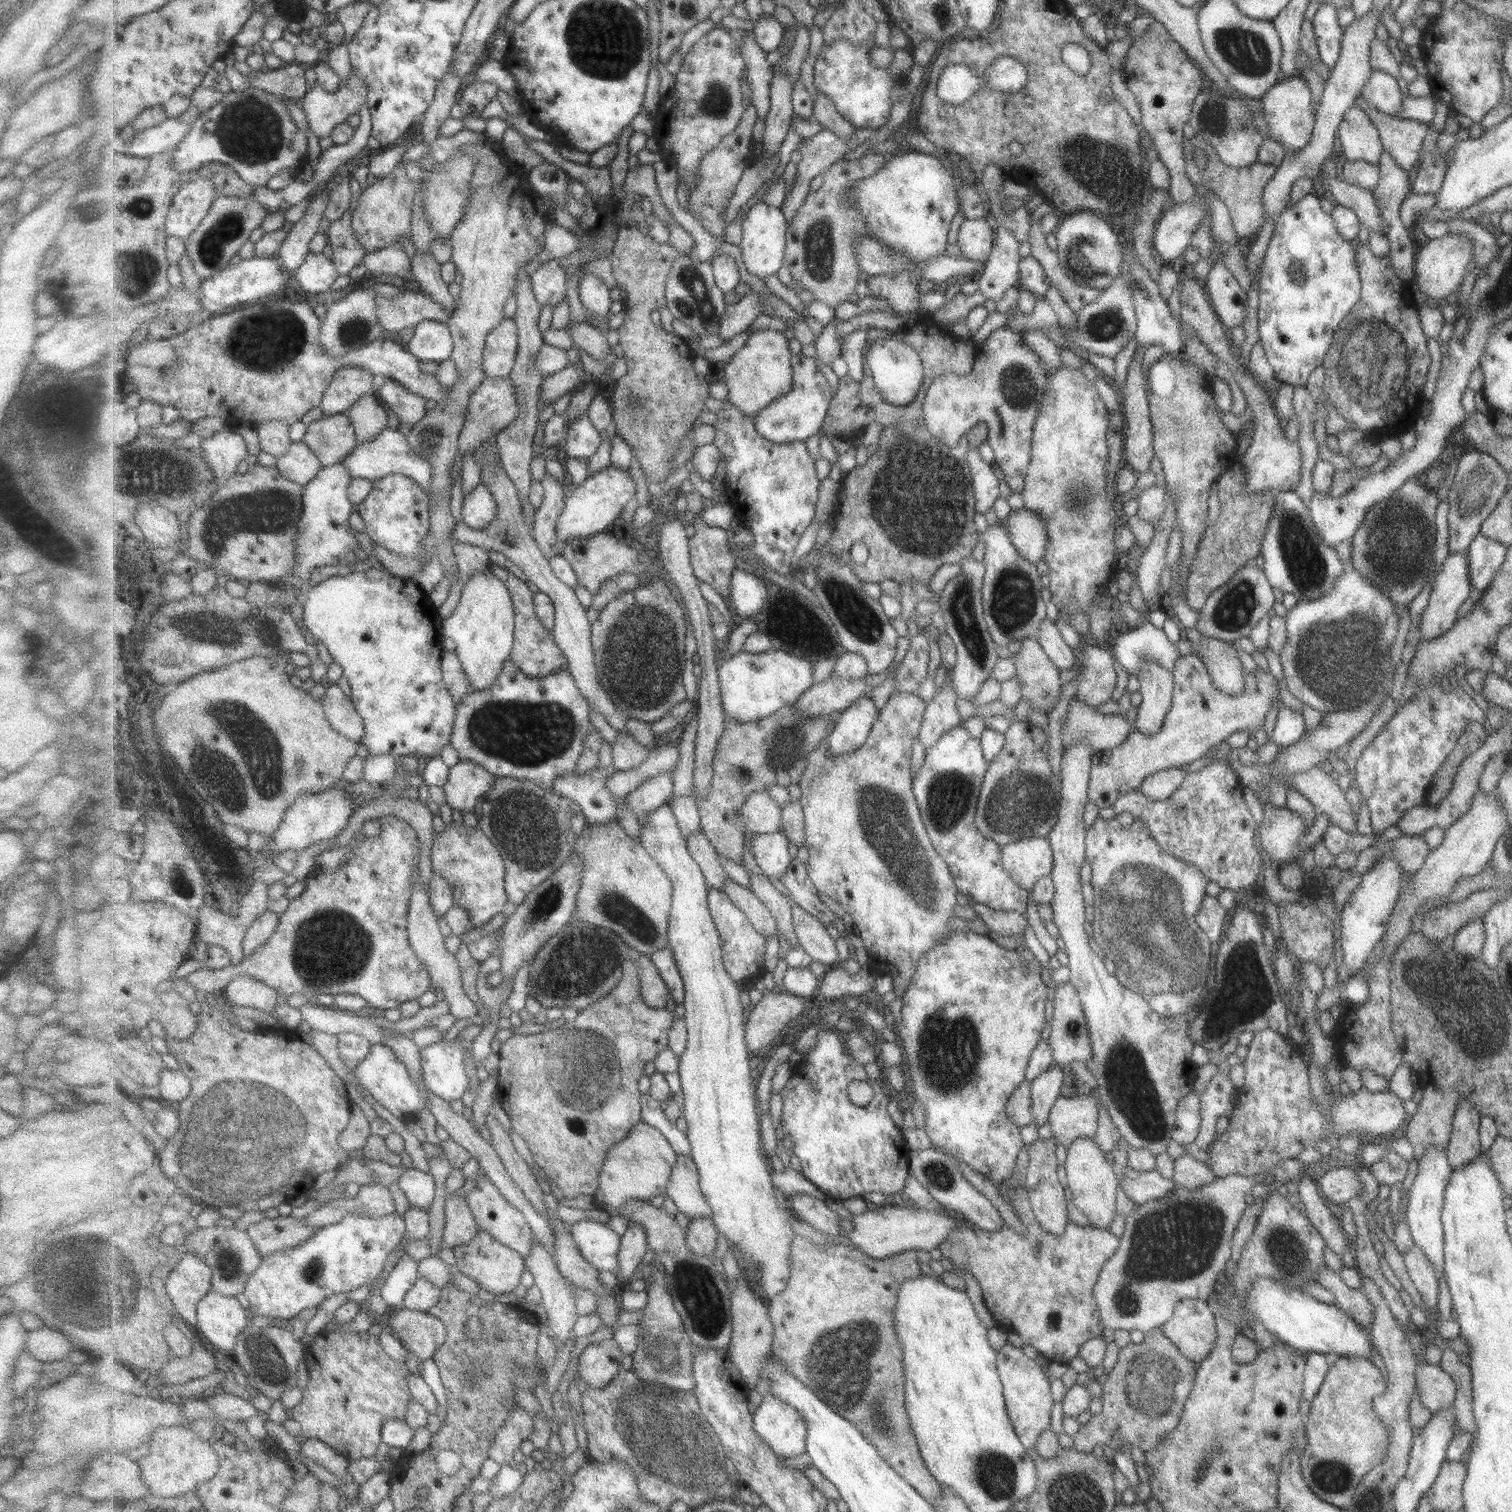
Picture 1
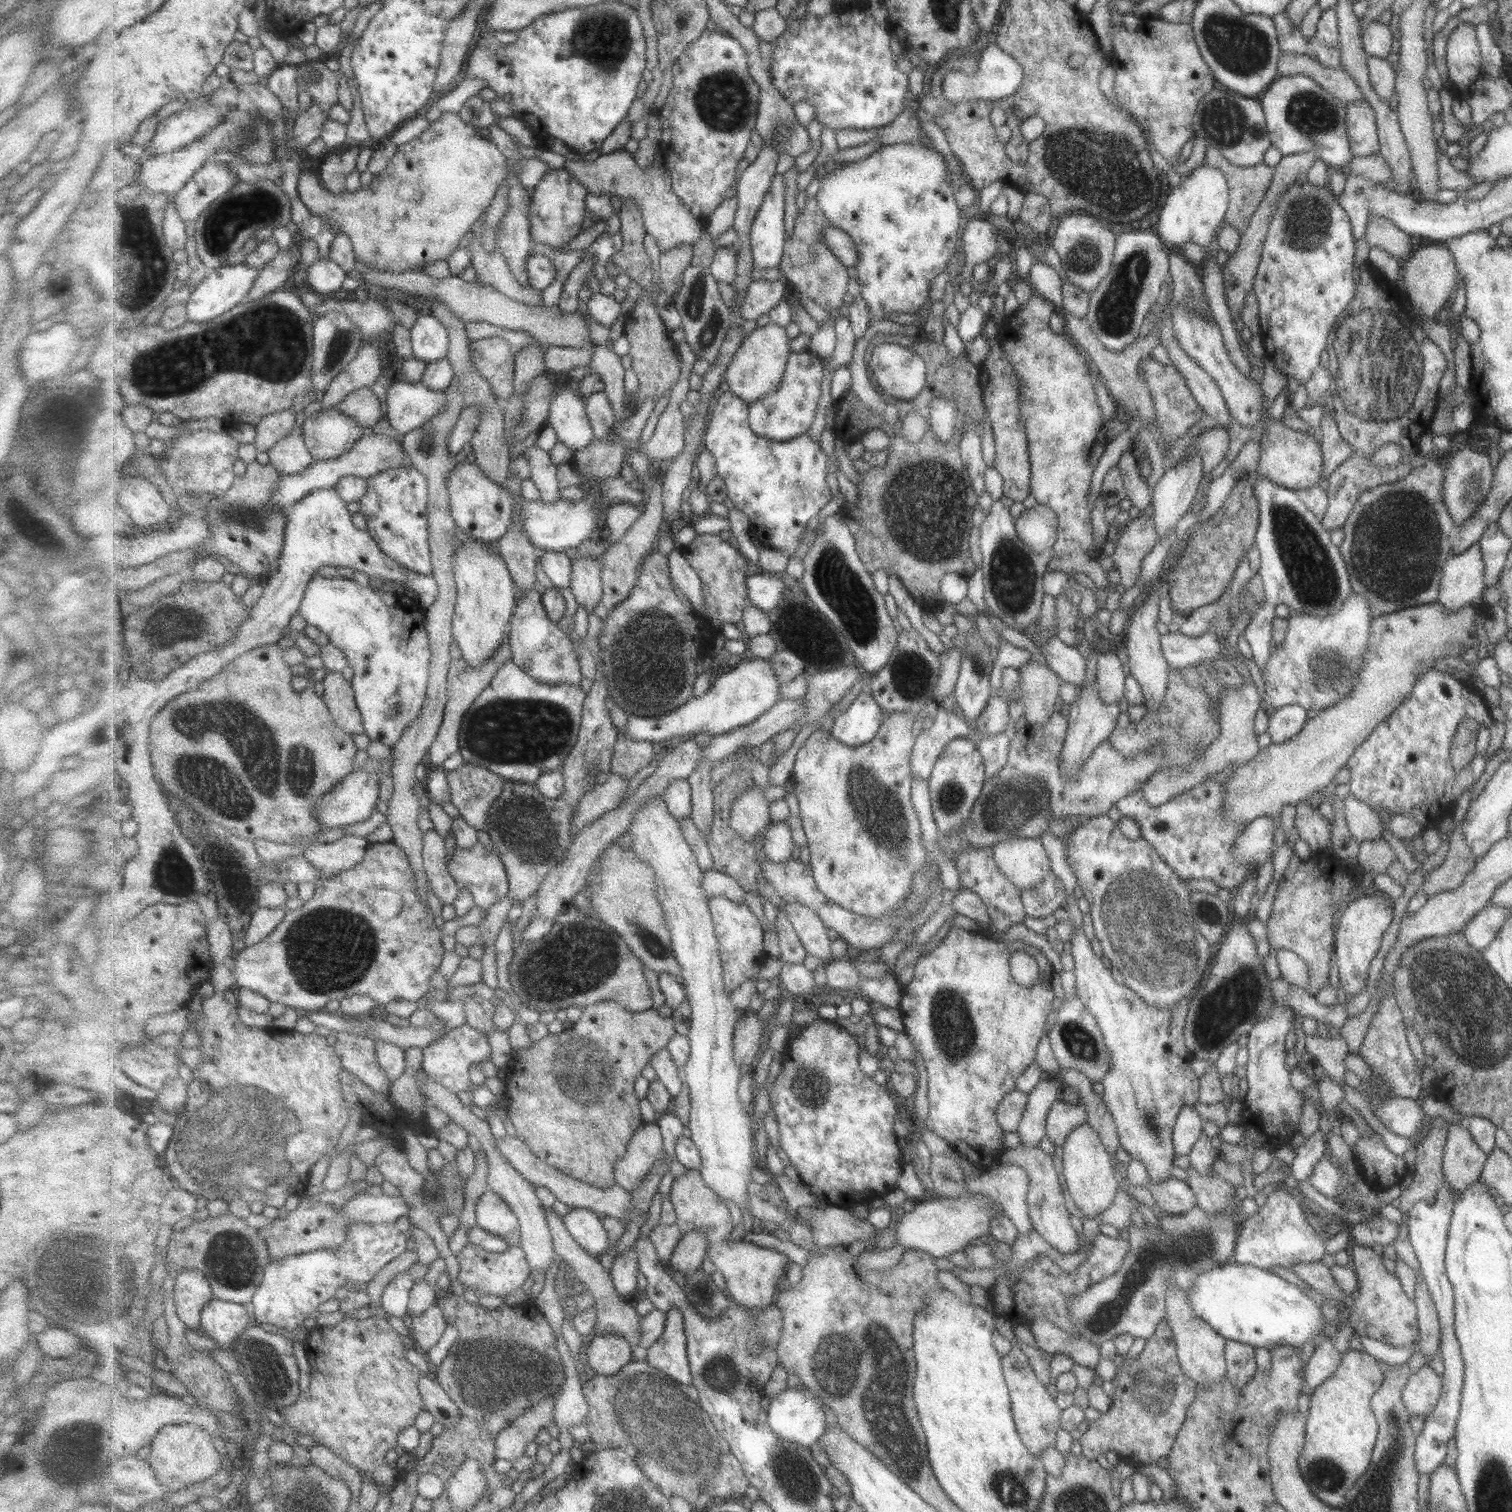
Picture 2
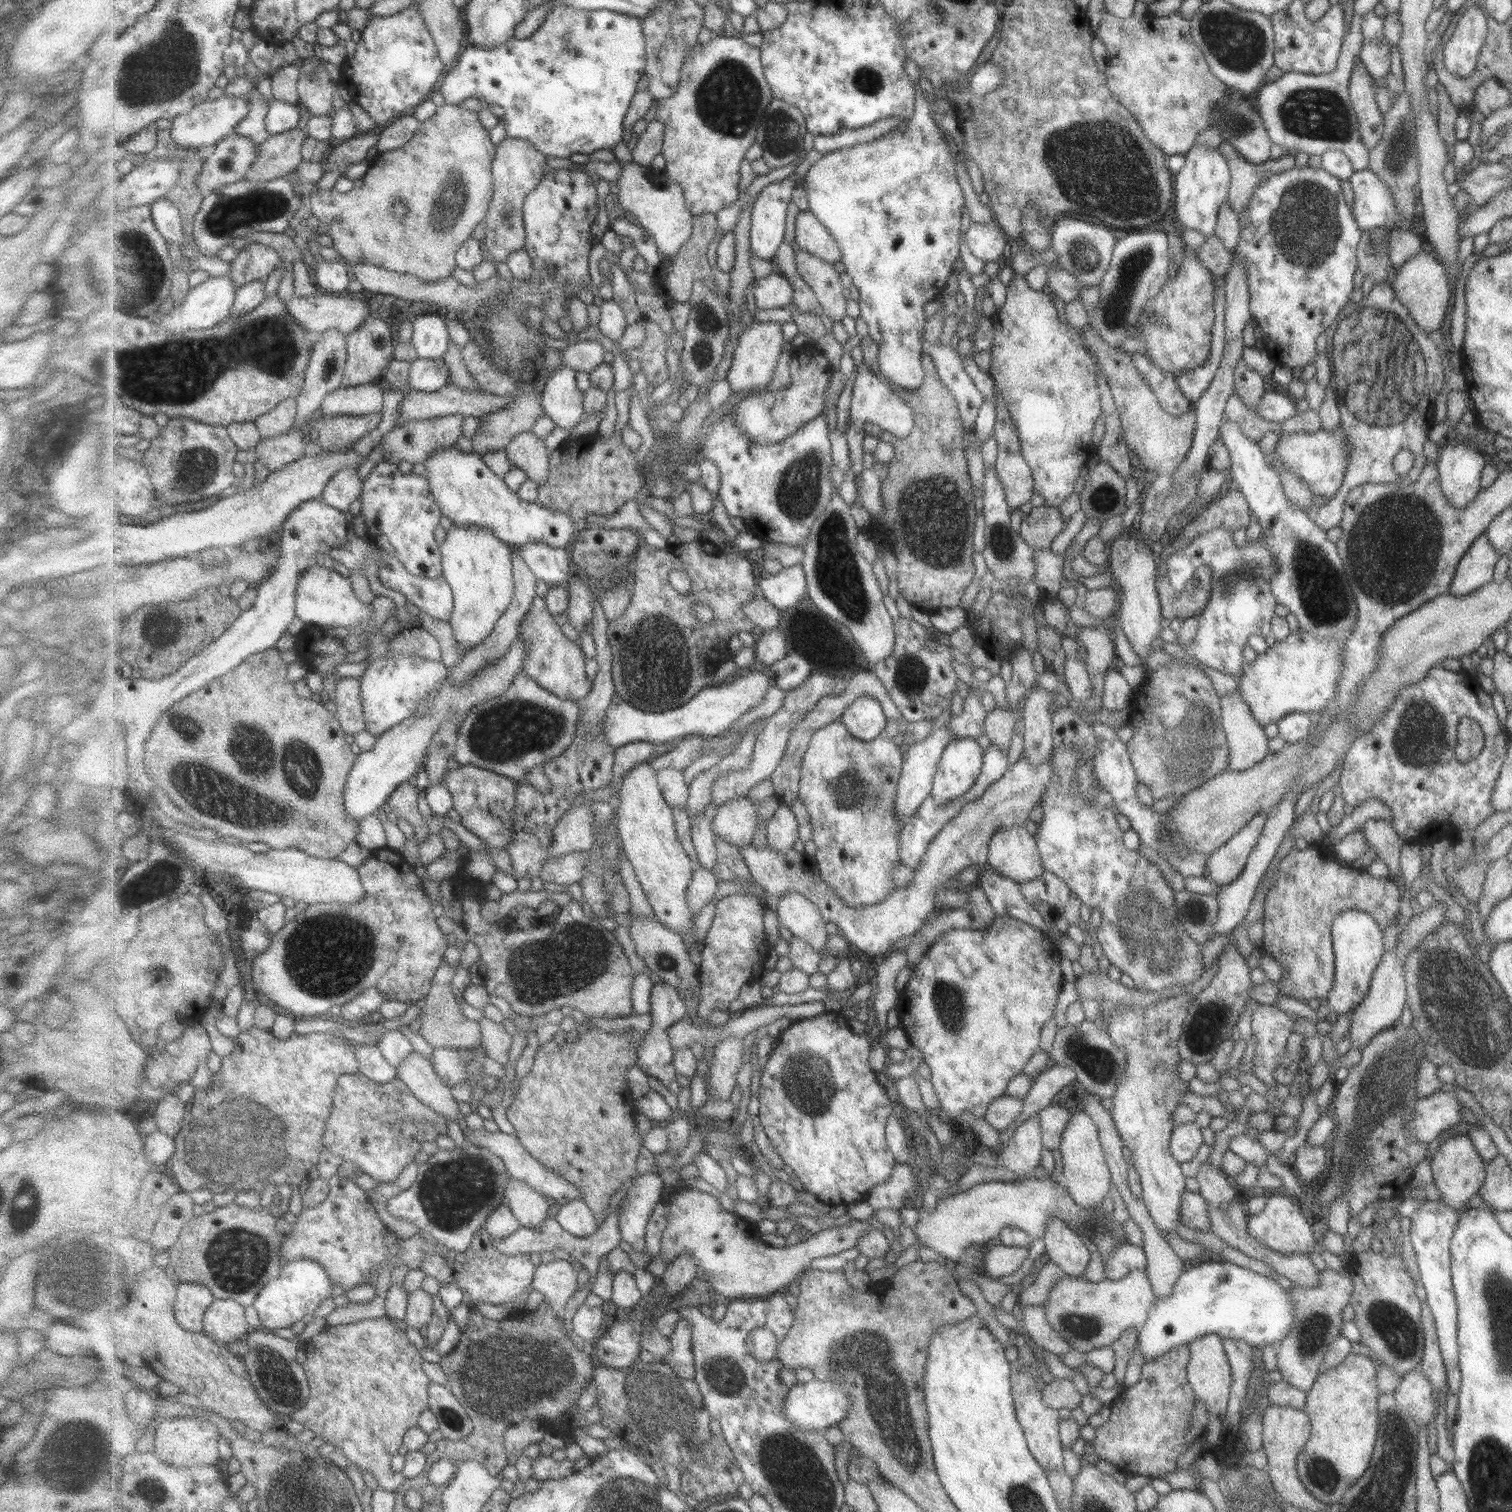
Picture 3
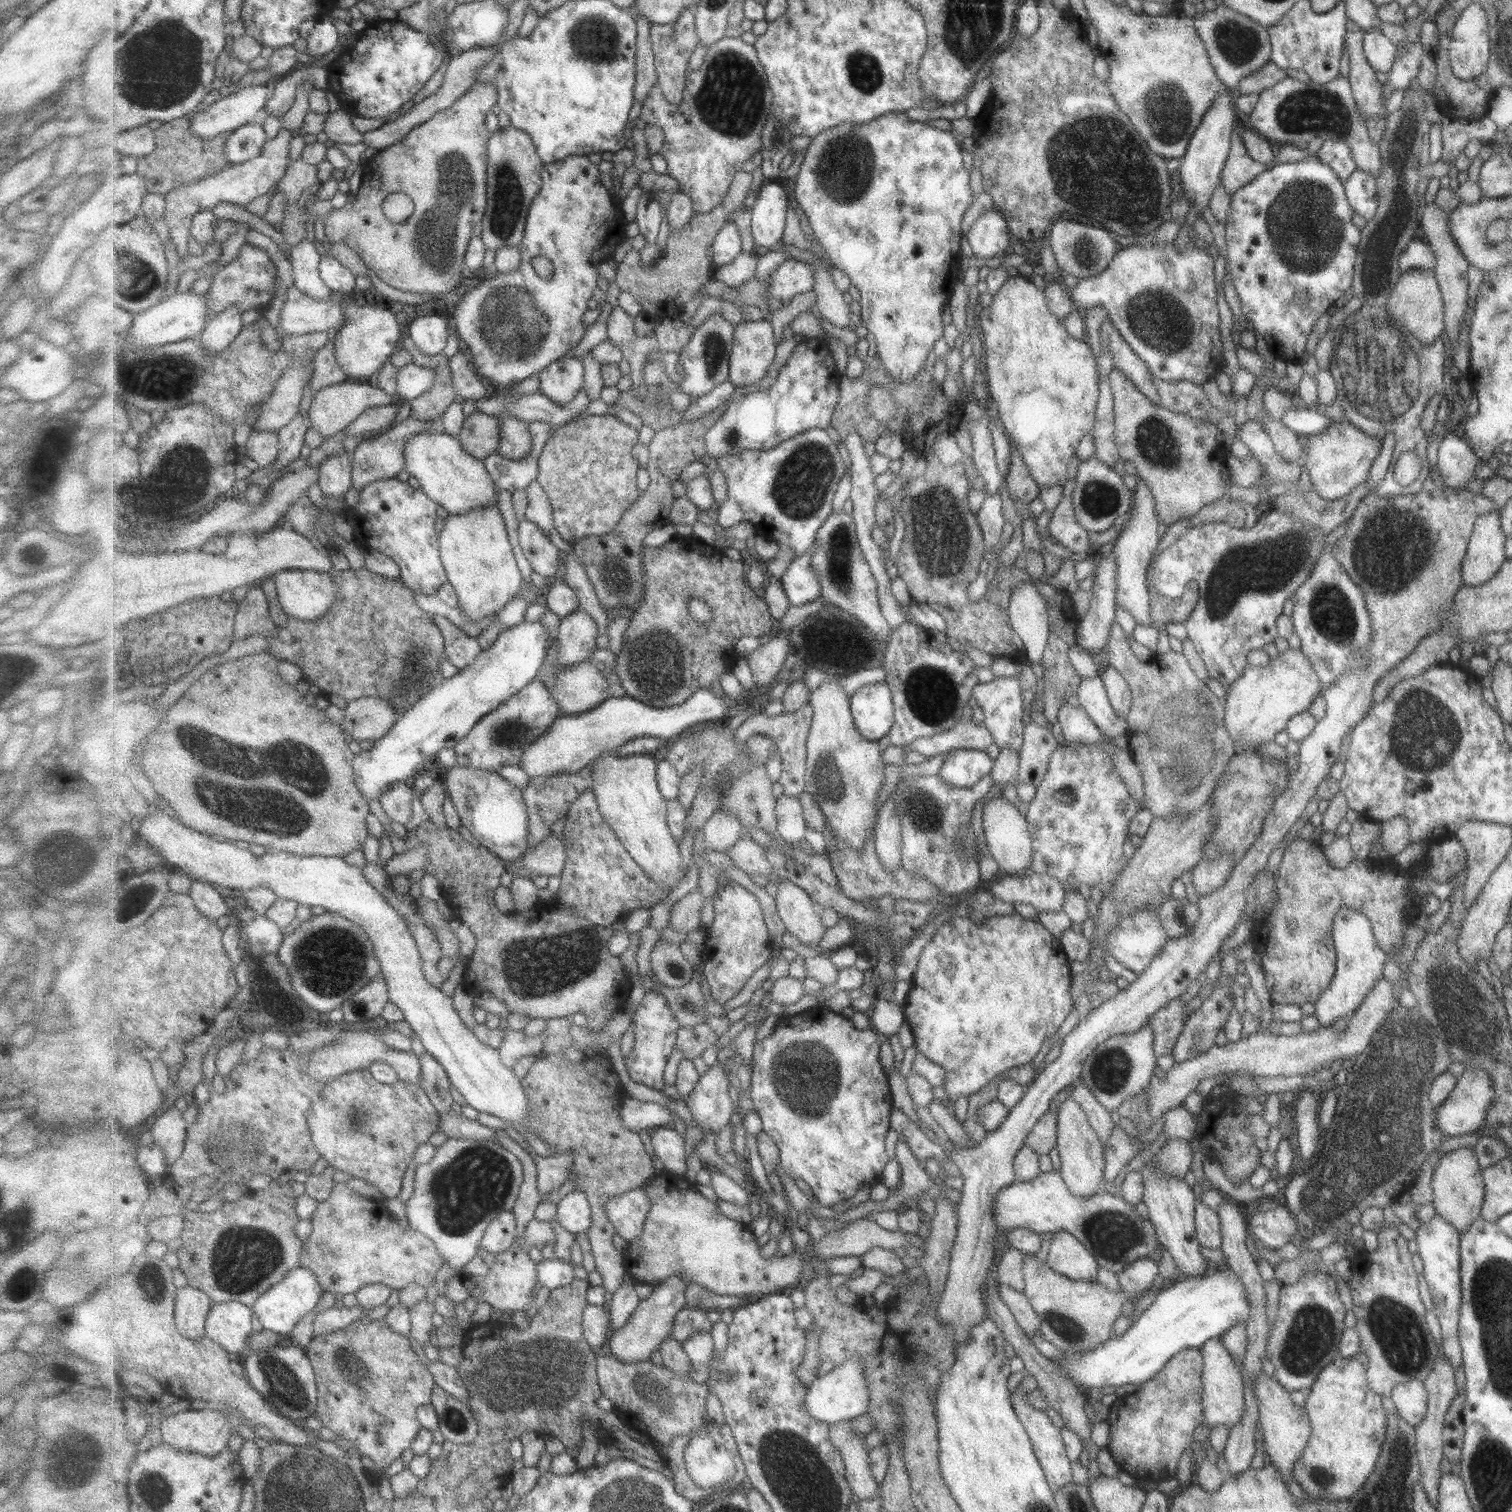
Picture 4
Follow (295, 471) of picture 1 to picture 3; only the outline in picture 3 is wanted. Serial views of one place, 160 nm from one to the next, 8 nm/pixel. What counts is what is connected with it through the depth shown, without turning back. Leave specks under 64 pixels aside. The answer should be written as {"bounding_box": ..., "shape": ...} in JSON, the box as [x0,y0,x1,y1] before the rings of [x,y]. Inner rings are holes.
{"bounding_box":[255,428,305,471],"shape":[[[300,428],[279,436],[262,438],[255,447],[257,458],[270,471],[276,471],[305,456],[305,441]]]}

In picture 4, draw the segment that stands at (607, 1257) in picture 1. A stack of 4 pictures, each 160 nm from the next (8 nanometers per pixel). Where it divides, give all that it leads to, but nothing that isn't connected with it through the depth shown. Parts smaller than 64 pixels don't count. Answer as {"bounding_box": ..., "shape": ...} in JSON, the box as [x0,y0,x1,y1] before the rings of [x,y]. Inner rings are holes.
{"bounding_box":[556,1190,592,1234],"shape":[[[572,1190],[558,1203],[556,1221],[571,1234],[588,1232],[592,1227],[592,1206],[585,1192]]]}

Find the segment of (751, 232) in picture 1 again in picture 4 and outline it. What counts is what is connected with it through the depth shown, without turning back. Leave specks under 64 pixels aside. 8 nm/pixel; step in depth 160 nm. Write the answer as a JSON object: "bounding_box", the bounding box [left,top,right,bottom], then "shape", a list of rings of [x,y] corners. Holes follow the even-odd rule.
{"bounding_box":[752,181,789,251],"shape":[[[779,181],[764,184],[752,212],[752,236],[760,251],[771,250],[782,241],[788,220],[789,194]]]}

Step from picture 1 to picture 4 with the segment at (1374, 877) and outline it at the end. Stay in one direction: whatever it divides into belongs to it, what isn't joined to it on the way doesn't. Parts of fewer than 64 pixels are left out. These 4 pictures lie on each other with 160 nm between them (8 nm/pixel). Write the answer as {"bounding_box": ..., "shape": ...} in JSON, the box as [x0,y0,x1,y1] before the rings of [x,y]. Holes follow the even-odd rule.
{"bounding_box":[1313,907,1387,1027],"shape":[[[1341,907],[1333,917],[1330,934],[1336,961],[1333,978],[1313,1004],[1314,1016],[1319,1027],[1328,1027],[1338,1018],[1349,1017],[1359,1007],[1373,985],[1382,978],[1381,970],[1387,960],[1387,955],[1377,946],[1372,935],[1368,918],[1360,912]]]}

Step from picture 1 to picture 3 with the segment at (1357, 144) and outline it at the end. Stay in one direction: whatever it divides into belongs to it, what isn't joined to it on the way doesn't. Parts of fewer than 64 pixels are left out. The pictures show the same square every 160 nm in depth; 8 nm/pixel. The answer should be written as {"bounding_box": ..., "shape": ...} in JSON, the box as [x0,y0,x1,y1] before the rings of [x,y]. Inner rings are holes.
{"bounding_box":[1348,61,1382,149],"shape":[[[1354,61],[1348,80],[1348,99],[1355,113],[1361,142],[1369,149],[1377,144],[1382,133],[1382,114],[1374,95],[1374,78]]]}

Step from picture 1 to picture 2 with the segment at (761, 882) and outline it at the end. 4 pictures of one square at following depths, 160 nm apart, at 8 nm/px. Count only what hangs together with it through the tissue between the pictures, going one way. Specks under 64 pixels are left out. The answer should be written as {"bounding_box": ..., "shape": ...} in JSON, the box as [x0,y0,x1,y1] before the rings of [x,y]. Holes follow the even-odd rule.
{"bounding_box":[776,905,808,964],"shape":[[[783,905],[777,907],[776,929],[780,940],[781,959],[785,963],[804,964],[808,959],[808,952],[803,946],[799,935],[795,932],[790,920],[786,917]]]}

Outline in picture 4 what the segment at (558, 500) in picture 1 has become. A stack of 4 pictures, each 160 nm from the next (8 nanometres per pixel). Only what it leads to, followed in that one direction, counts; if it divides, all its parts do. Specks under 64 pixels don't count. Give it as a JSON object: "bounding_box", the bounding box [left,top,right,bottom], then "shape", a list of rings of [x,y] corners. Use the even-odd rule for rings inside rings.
{"bounding_box":[496,415,532,461],"shape":[[[497,415],[500,420],[501,440],[496,452],[511,461],[528,460],[532,451],[530,423],[511,415]]]}

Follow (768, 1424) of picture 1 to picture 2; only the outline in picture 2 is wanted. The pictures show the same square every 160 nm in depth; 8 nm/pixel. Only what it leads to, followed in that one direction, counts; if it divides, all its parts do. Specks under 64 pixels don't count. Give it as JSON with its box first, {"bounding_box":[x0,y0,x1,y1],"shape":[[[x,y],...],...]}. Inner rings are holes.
{"bounding_box":[768,1388,827,1446],"shape":[[[785,1388],[779,1394],[770,1399],[768,1406],[769,1426],[786,1441],[811,1446],[825,1434],[827,1428],[827,1416],[825,1416],[825,1401],[820,1396],[814,1395],[809,1390]]]}

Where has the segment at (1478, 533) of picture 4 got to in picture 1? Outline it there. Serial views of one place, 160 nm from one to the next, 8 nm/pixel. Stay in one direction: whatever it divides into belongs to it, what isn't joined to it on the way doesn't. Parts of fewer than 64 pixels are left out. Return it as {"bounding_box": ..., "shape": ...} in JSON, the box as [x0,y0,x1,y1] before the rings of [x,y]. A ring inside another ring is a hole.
{"bounding_box":[1417,550,1472,645],"shape":[[[1466,550],[1452,555],[1448,554],[1443,560],[1441,568],[1439,568],[1439,571],[1432,580],[1427,605],[1421,614],[1419,621],[1420,638],[1417,645],[1421,641],[1426,641],[1431,637],[1438,637],[1448,628],[1451,628],[1453,623],[1458,619],[1455,612],[1457,612],[1457,608],[1467,600],[1467,596],[1469,596],[1469,592],[1471,592],[1472,589],[1466,562]]]}

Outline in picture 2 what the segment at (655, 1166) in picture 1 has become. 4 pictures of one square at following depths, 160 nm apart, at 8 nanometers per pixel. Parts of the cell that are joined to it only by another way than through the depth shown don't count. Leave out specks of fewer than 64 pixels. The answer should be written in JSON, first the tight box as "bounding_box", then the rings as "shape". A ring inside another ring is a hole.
{"bounding_box":[616,1123,665,1192],"shape":[[[646,1123],[636,1131],[628,1151],[616,1164],[616,1182],[631,1192],[657,1161],[665,1161],[664,1136],[658,1123]]]}

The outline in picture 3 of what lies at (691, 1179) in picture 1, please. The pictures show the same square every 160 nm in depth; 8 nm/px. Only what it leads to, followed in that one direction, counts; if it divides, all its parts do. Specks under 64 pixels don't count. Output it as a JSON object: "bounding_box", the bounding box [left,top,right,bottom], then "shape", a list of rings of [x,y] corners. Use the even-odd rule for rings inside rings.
{"bounding_box":[660,1188,873,1302],"shape":[[[680,1188],[665,1202],[669,1207],[669,1214],[667,1214],[669,1224],[663,1232],[660,1255],[667,1263],[675,1261],[678,1256],[691,1255],[697,1261],[700,1271],[707,1276],[707,1281],[725,1302],[737,1299],[765,1299],[771,1295],[783,1293],[791,1284],[798,1283],[803,1274],[810,1270],[813,1260],[824,1256],[835,1256],[856,1248],[859,1245],[859,1239],[863,1239],[873,1229],[867,1221],[852,1221],[830,1230],[820,1230],[812,1236],[807,1235],[796,1246],[773,1248],[761,1240],[756,1224],[743,1220],[731,1212],[725,1212],[718,1198],[707,1192],[695,1188]]]}

